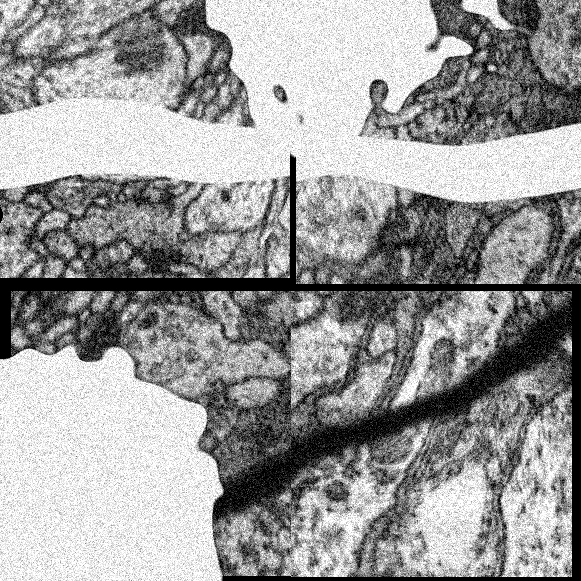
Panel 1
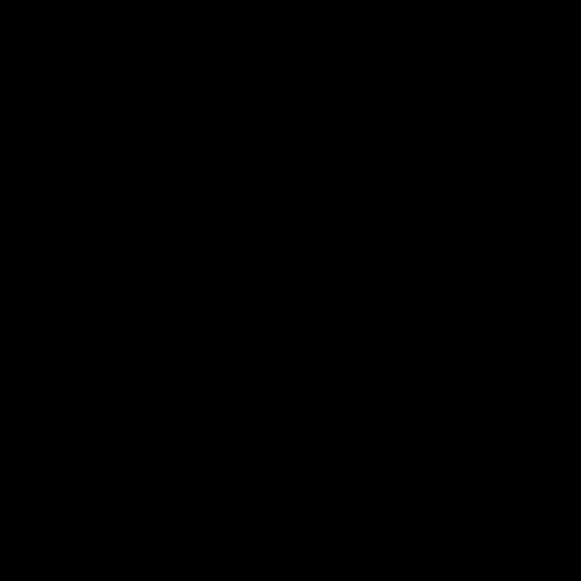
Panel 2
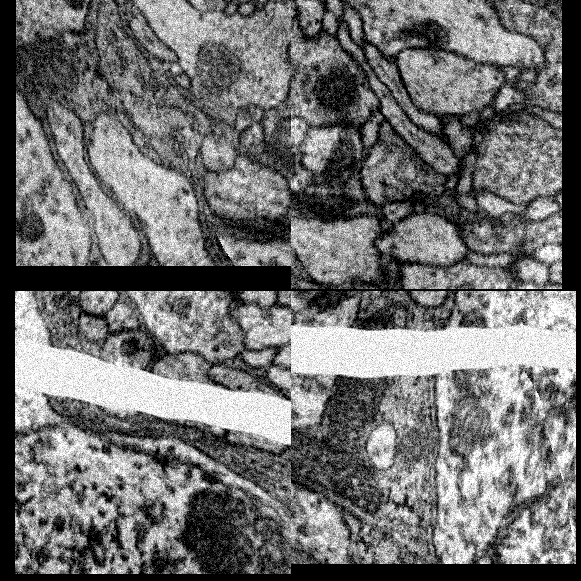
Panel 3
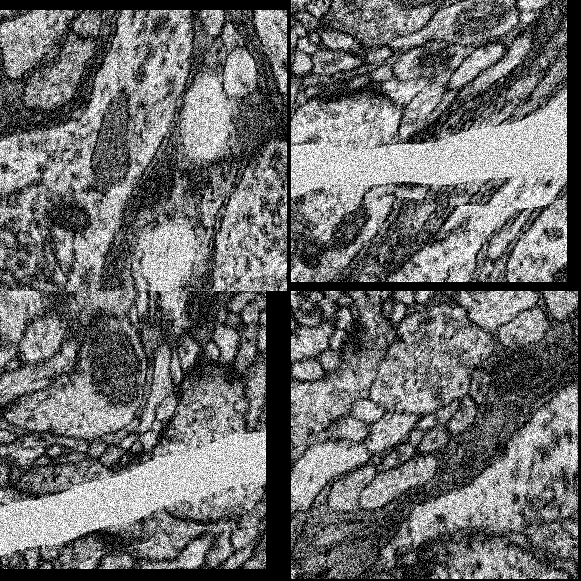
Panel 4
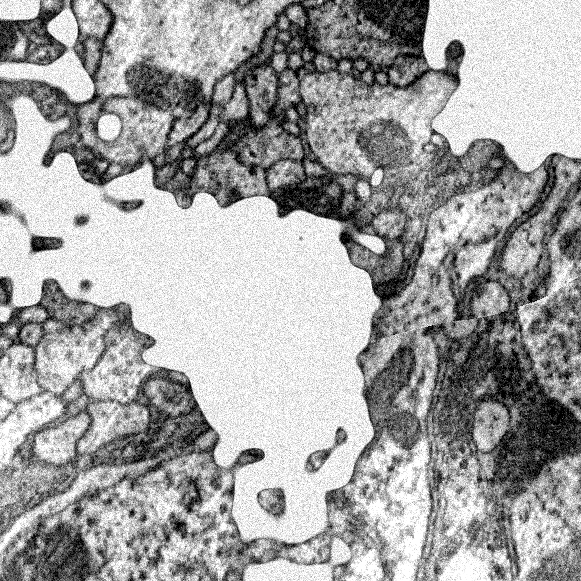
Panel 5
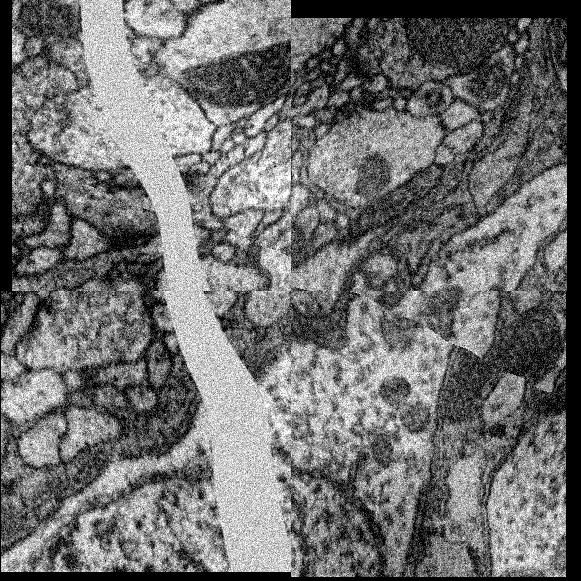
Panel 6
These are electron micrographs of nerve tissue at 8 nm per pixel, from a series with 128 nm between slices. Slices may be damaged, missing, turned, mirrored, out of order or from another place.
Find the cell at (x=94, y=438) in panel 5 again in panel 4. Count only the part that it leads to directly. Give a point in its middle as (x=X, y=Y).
(x=388, y=485)

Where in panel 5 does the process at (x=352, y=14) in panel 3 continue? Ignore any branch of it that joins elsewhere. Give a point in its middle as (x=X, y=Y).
(x=182, y=129)

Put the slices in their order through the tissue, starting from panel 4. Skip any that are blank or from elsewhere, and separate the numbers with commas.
4, 1, 6, 5, 3

